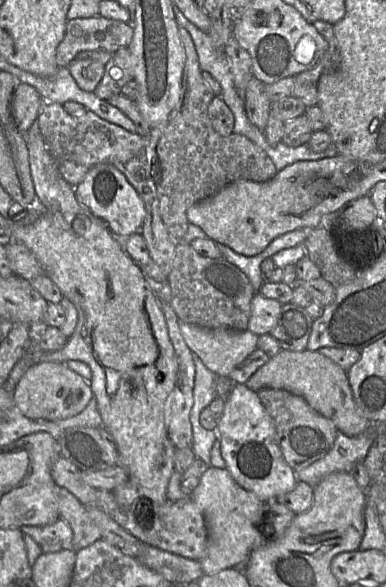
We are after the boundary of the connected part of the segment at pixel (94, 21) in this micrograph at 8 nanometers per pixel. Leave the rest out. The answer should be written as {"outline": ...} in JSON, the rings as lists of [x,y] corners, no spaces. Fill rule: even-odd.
{"outline":[[[101,16],[68,20],[64,38],[56,50],[56,63],[59,68],[68,67],[76,55],[82,51],[104,50],[113,54],[119,48],[129,47],[133,35],[134,28],[130,22],[108,19]]]}

